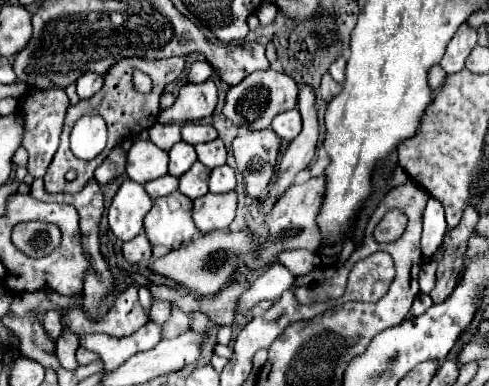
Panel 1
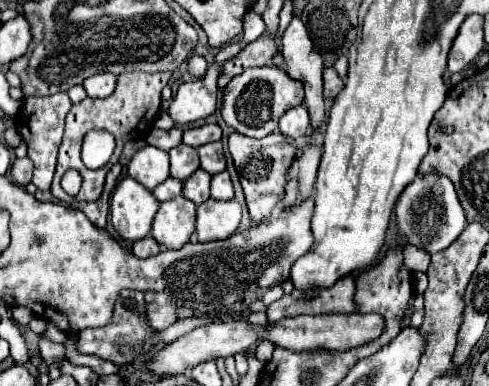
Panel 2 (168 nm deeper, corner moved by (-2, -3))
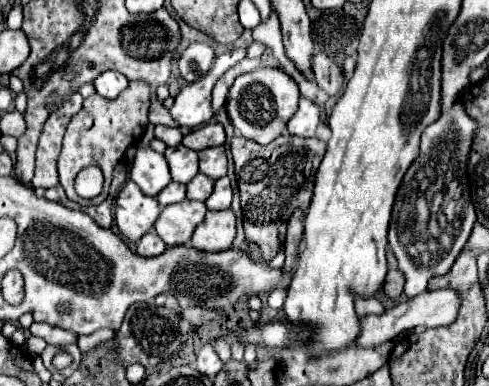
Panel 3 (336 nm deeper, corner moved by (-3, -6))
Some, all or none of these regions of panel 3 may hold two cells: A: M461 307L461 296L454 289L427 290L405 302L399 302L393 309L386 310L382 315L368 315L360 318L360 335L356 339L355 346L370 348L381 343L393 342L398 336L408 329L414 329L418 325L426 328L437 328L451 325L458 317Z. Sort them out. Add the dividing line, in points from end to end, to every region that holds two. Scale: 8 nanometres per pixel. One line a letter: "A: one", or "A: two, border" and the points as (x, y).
A: one

